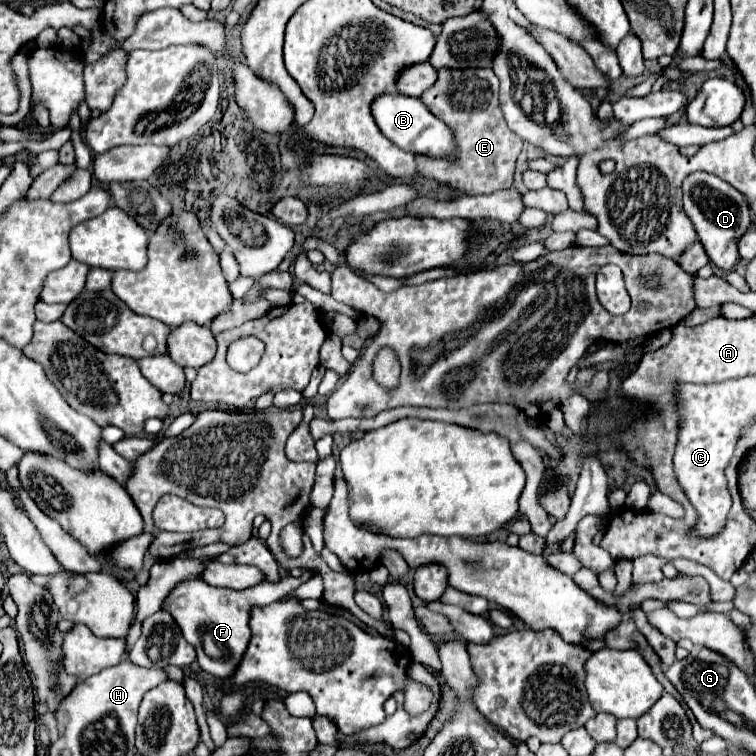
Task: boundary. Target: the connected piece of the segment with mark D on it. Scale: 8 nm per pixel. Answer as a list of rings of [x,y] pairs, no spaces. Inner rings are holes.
[[[694,172],[686,176],[682,182],[682,192],[684,192],[684,212],[692,220],[698,232],[698,240],[702,242],[708,258],[724,272],[732,270],[738,262],[736,242],[750,228],[752,222],[750,208],[744,196],[734,186],[708,172]]]

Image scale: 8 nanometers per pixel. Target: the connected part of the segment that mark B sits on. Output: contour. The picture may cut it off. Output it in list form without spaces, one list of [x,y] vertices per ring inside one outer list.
[[[380,94],[370,104],[372,118],[378,124],[380,132],[392,140],[398,148],[412,152],[412,154],[426,154],[426,156],[454,156],[454,136],[448,130],[448,126],[438,120],[434,114],[424,108],[424,104],[418,98],[408,98],[402,94]]]

